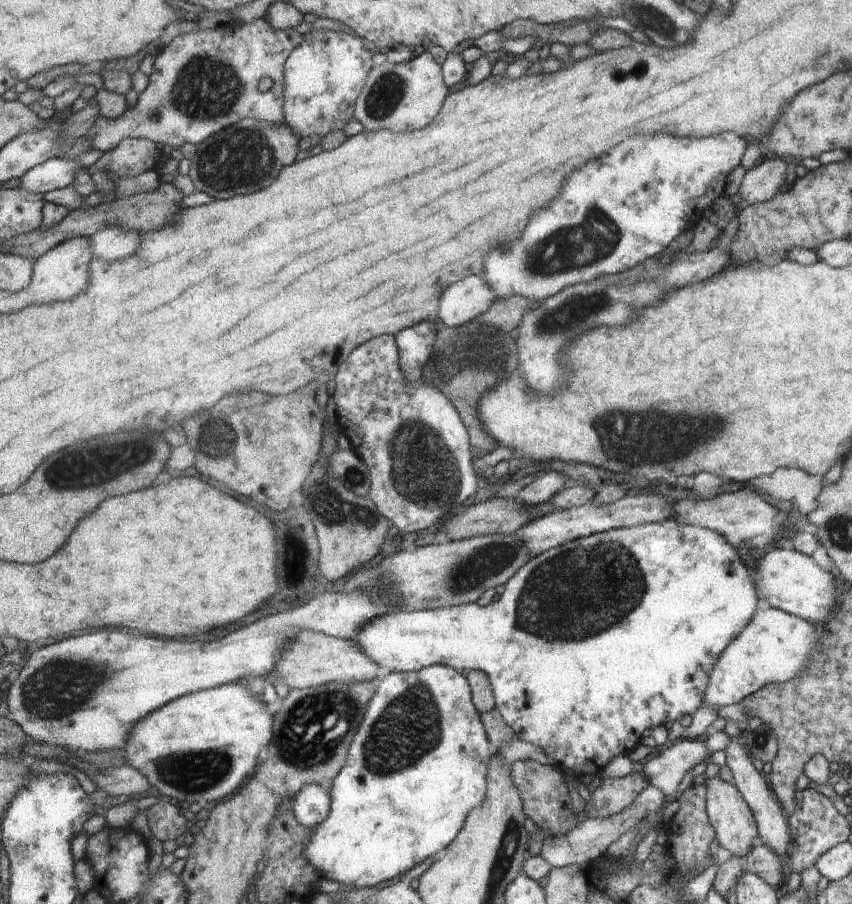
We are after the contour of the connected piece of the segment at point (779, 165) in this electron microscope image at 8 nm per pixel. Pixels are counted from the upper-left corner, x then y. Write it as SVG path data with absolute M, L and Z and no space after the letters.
M780 158L758 162L754 168L746 170L740 183L738 194L741 200L752 204L772 200L786 178L786 162Z

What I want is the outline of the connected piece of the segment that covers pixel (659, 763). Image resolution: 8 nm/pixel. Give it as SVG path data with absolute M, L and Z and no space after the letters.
M682 738L677 744L661 748L660 754L644 763L642 772L650 787L658 788L666 796L666 801L674 801L684 774L699 762L709 763L712 754L708 752L706 742Z

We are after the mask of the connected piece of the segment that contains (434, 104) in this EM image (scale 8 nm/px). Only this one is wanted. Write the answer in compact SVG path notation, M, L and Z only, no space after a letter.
M423 53L407 62L392 64L385 62L372 68L368 74L368 82L356 100L355 116L364 130L376 132L406 132L428 126L443 108L447 99L448 84L444 84L444 72L440 64L430 53Z

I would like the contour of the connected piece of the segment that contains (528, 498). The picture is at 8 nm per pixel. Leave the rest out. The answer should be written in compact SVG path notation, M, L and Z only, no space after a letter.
M548 472L544 476L536 479L532 484L528 484L514 500L520 504L536 504L542 506L543 503L549 502L552 496L556 495L564 486L565 478L558 472Z

